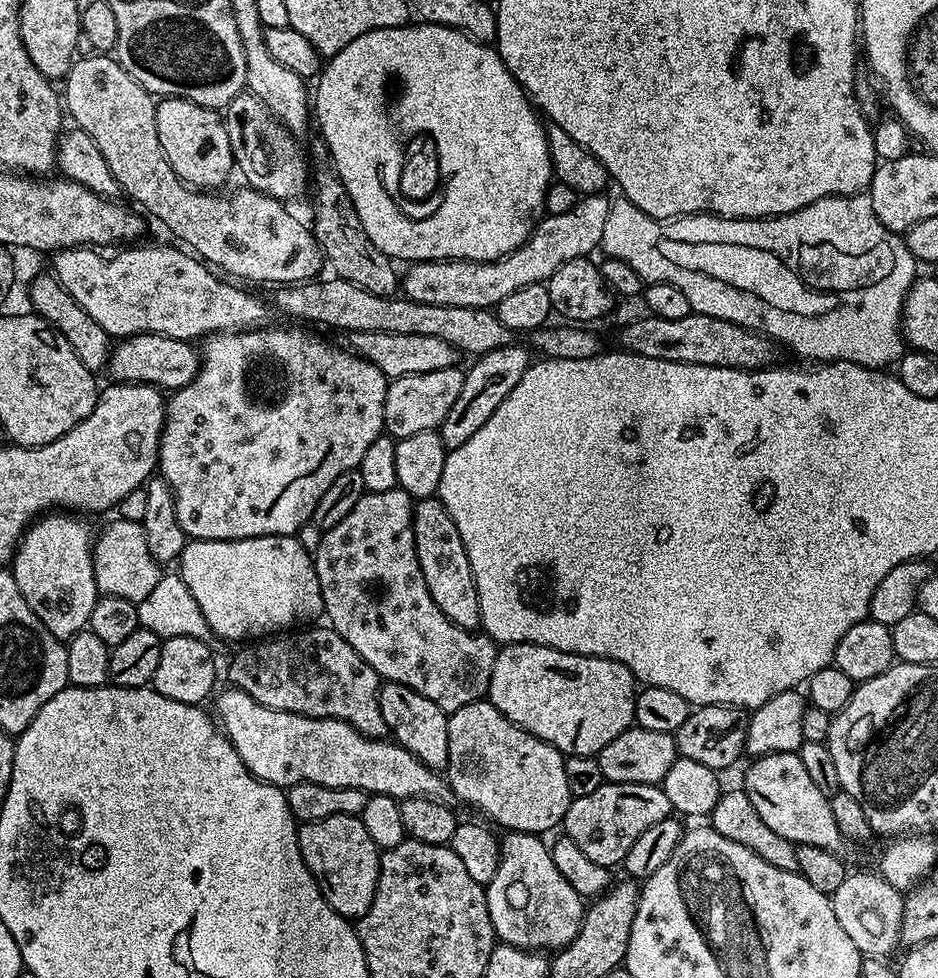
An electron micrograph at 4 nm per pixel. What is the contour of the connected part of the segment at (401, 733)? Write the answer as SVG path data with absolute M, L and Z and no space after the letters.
M384 682L380 685L380 705L382 718L386 718L386 726L391 739L401 744L418 762L433 770L444 770L450 758L450 730L448 729L449 713L444 712L426 694L418 694L418 690L410 690L410 686Z

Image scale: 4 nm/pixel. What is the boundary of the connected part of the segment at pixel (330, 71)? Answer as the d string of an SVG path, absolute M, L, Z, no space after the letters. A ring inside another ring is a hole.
M409 22L400 28L383 28L382 30L370 30L354 42L350 42L338 54L334 54L323 65L318 79L314 84L314 120L320 123L319 135L329 148L332 156L333 166L342 182L345 184L346 192L352 199L352 206L358 212L366 237L382 254L392 257L393 261L419 262L421 260L501 260L518 250L528 240L529 234L538 223L538 217L544 212L544 199L548 193L548 185L553 183L552 163L550 162L550 150L548 149L548 134L546 124L538 115L533 101L530 99L524 87L510 74L510 70L504 65L504 59L496 51L495 47L481 44L478 40L460 32L450 26L441 24L430 24L427 22ZM392 80L396 83L396 97L392 100ZM412 132L424 132L430 140L438 142L442 159L450 170L446 182L439 185L440 200L437 204L419 204L418 201L403 200L405 185L396 181L398 174L398 157L400 151L398 146L402 143L402 137Z

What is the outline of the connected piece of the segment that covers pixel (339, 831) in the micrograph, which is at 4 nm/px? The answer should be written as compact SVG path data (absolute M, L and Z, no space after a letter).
M334 814L330 818L318 818L318 822L300 824L296 829L296 837L306 866L320 884L320 895L326 898L326 902L330 902L330 906L338 914L347 916L349 921L359 921L360 917L366 914L366 910L370 910L370 902L374 902L381 854L381 849L376 847L374 838L370 838L370 833L366 830L364 823L360 821L359 816Z

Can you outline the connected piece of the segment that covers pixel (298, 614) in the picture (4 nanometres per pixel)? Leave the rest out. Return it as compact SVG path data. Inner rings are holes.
M259 536L241 540L189 539L185 543L178 561L178 574L186 582L190 594L194 594L194 602L198 602L213 637L248 642L293 626L307 625L323 613L324 599L318 586L313 553L309 549L307 552L298 541L296 536Z

